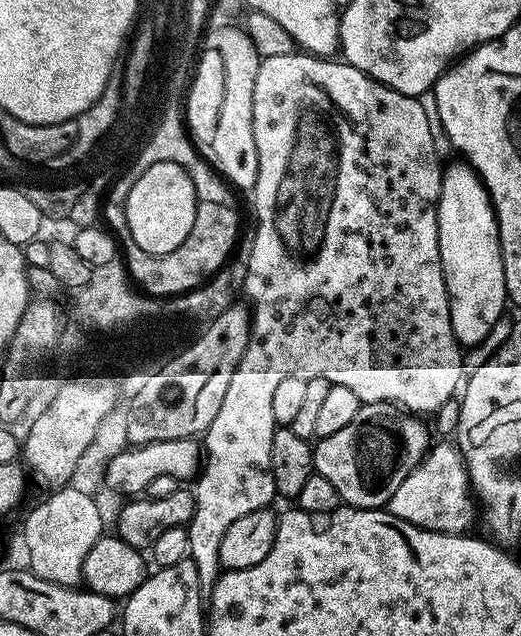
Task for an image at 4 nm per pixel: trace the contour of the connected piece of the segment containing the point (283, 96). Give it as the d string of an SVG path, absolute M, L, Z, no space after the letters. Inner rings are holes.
M304 51L264 58L255 75L253 134L259 169L251 197L253 197L253 213L257 216L257 230L254 231L253 242L249 245L249 257L244 258L243 274L243 293L249 296L251 324L249 342L246 350L243 351L243 357L235 375L231 375L227 395L223 395L223 403L219 403L219 415L215 415L211 427L203 434L203 464L195 478L197 486L192 486L191 489L195 499L195 511L187 526L188 560L193 561L195 571L199 571L202 590L212 589L223 572L219 559L219 543L223 543L223 535L227 535L231 523L235 523L235 519L243 519L243 515L251 515L251 511L270 508L274 504L273 497L278 496L275 479L269 470L271 439L275 428L269 410L272 407L272 396L283 379L288 376L297 376L310 381L316 377L322 377L327 379L330 385L348 387L354 395L359 395L359 399L366 405L387 403L404 407L413 415L439 412L453 396L453 400L458 396L462 388L463 346L458 343L451 331L449 292L445 286L445 272L439 259L437 204L441 190L443 161L437 158L437 141L433 138L435 125L431 120L430 110L428 108L425 110L421 103L418 98L408 97L399 91L389 89L386 85L379 84L363 71L346 65L344 60L315 57L312 53Z

